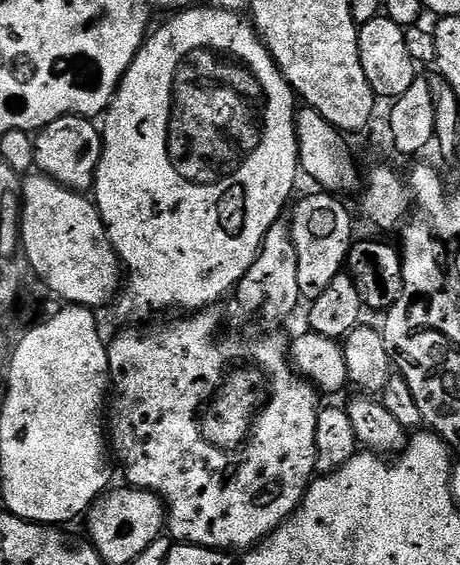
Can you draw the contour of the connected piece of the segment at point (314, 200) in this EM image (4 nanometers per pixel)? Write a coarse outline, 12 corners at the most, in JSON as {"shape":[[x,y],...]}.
{"shape":[[330,192],[288,218],[302,298],[328,292],[355,241]]}

